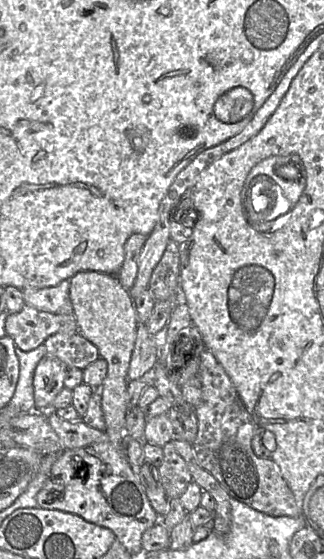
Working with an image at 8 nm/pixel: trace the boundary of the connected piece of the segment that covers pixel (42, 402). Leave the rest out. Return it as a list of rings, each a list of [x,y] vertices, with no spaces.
[[[45,354],[34,372],[35,411],[46,413],[51,410],[52,403],[64,388],[64,379],[68,367],[56,357]]]

